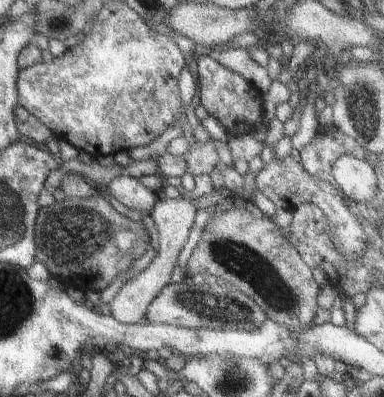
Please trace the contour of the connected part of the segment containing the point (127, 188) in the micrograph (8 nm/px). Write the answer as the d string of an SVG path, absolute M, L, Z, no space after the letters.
M124 175L112 179L102 188L102 191L104 195L108 191L108 194L117 199L124 207L141 210L145 214L150 213L160 199L159 192L152 192L138 179Z

